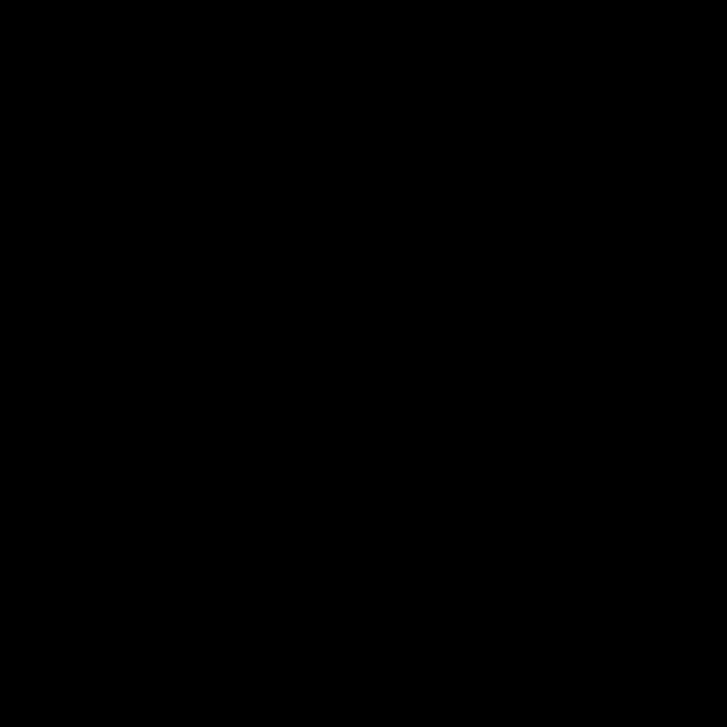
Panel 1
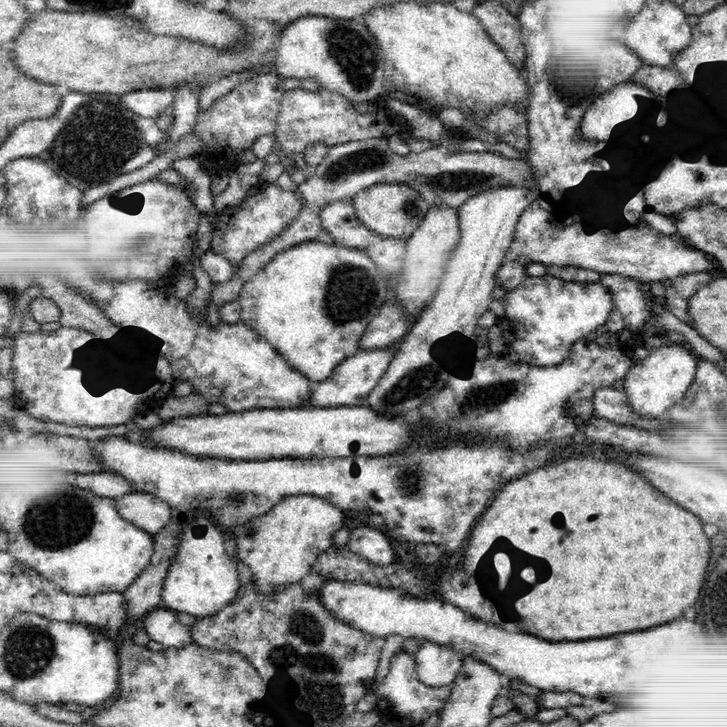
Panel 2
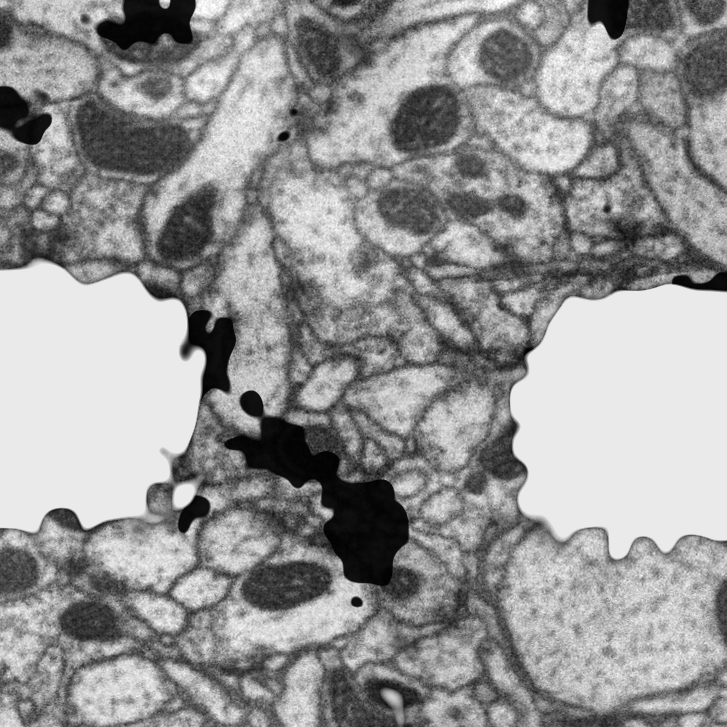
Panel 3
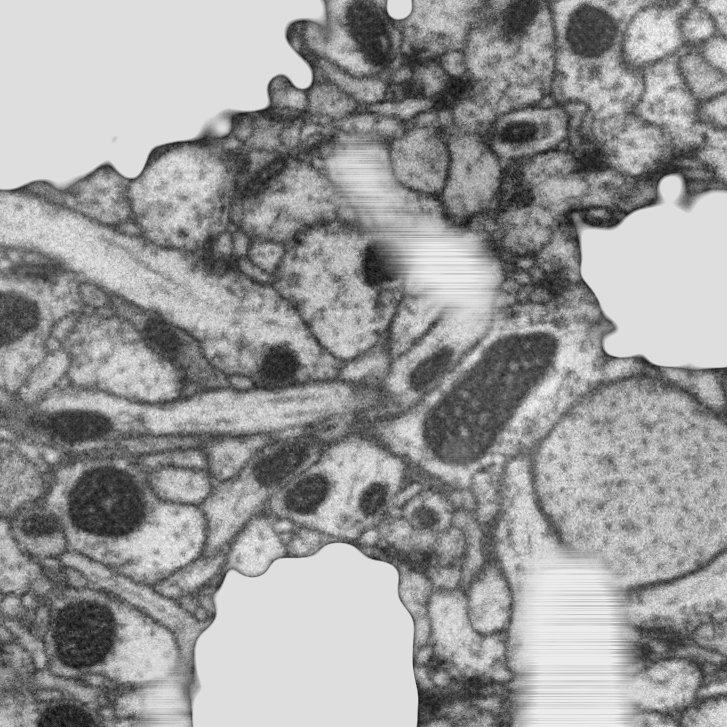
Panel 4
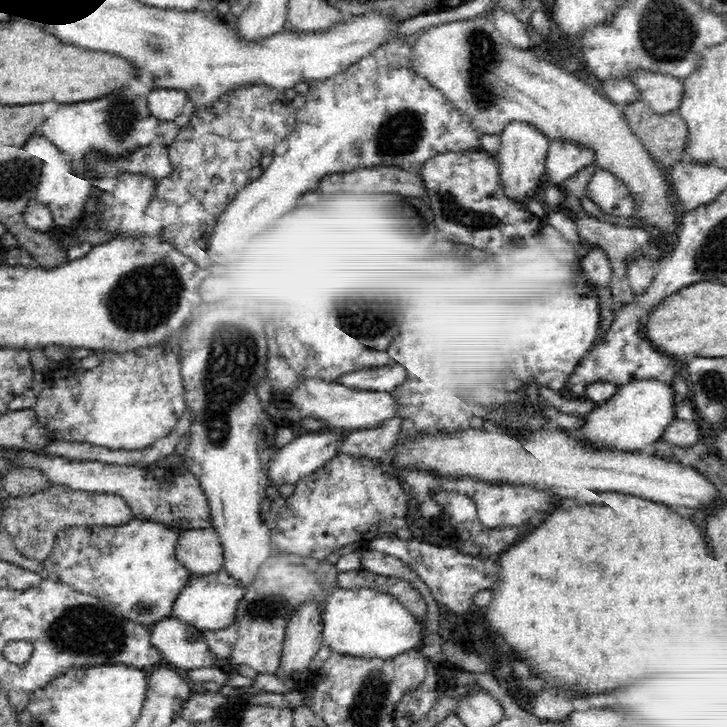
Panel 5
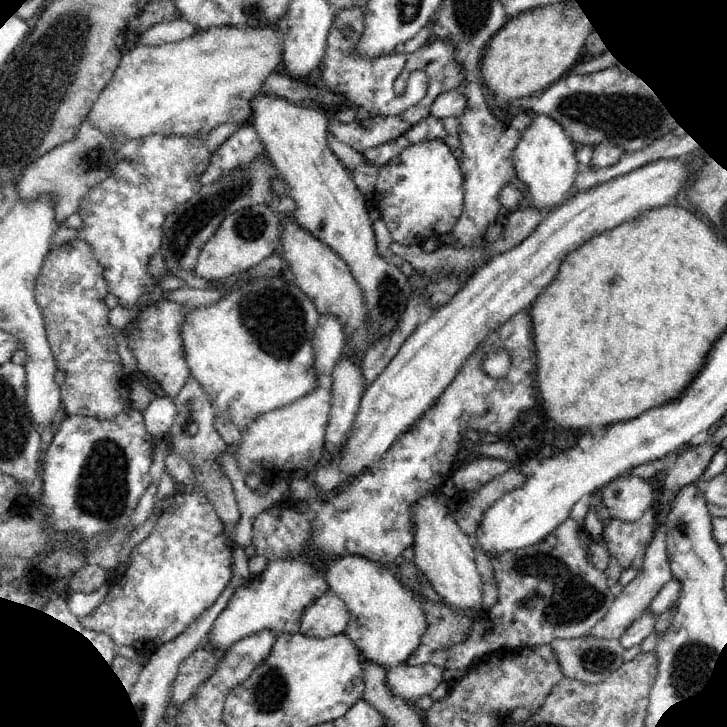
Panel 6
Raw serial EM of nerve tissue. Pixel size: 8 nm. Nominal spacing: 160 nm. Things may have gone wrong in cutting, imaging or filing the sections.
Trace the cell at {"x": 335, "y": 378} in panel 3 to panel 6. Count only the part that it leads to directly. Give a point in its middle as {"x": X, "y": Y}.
{"x": 328, "y": 342}

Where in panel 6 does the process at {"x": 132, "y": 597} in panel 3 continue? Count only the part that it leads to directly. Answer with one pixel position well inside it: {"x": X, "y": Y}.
{"x": 411, "y": 683}

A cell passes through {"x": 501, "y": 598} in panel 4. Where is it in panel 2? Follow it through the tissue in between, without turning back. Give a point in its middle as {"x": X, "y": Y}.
{"x": 437, "y": 666}

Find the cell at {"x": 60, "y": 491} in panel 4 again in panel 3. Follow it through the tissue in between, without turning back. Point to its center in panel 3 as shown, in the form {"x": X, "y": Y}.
{"x": 146, "y": 550}

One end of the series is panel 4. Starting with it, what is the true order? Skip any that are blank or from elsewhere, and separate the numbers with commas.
4, 2, 6, 5, 3

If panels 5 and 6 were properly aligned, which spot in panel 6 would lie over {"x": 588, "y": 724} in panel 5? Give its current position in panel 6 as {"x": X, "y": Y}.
{"x": 720, "y": 437}

